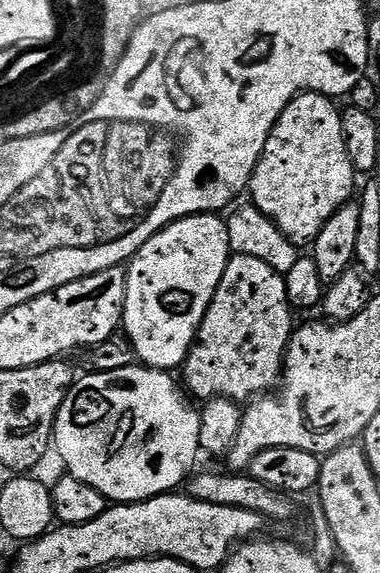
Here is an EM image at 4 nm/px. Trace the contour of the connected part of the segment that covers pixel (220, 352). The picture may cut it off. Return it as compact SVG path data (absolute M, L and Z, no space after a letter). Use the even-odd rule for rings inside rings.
M233 254L223 272L223 280L219 280L219 288L203 316L201 326L197 329L197 341L185 357L183 373L188 393L194 399L229 398L238 404L268 395L272 391L269 389L273 385L276 387L283 378L285 352L289 349L289 339L295 329L293 314L295 315L295 310L289 304L285 275L263 264L263 260L255 260L255 256Z

